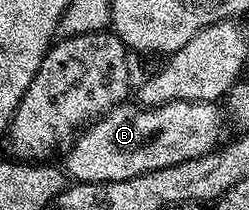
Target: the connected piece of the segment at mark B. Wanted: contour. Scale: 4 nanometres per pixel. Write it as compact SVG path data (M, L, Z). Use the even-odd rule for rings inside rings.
M176 100L154 108L133 102L118 104L68 145L64 171L83 184L123 182L151 170L163 170L163 166L205 156L218 147L221 112L223 116L222 105L211 100Z

